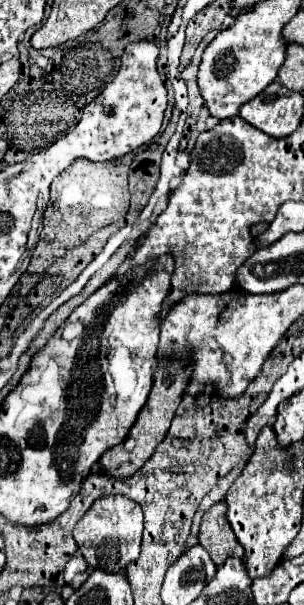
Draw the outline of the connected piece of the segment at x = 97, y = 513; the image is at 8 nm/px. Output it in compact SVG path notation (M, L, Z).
M126 496L98 498L74 528L74 540L78 544L78 550L86 558L88 566L110 574L122 574L124 568L138 558L140 538L142 538L142 508Z

